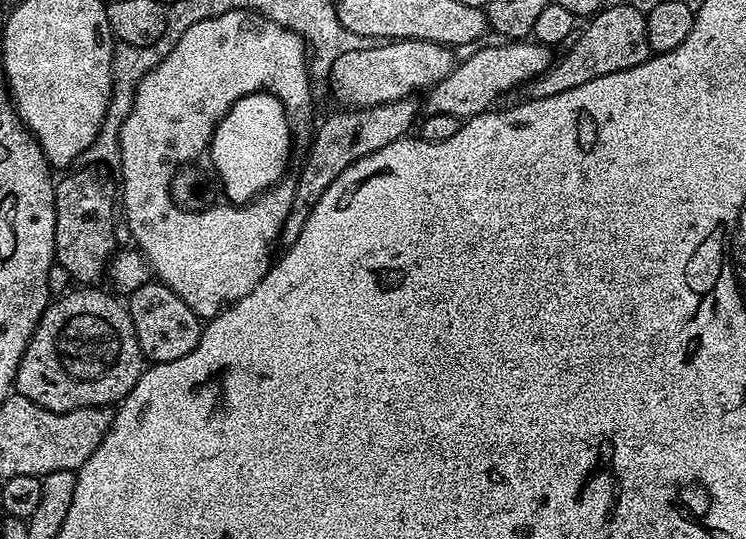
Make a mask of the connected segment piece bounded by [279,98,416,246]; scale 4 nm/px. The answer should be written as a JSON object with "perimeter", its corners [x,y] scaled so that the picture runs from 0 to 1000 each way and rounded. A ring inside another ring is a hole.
{"perimeter":[[[540,182],[538,186],[527,186],[517,193],[500,193],[497,197],[472,197],[466,208],[445,208],[429,230],[429,239],[422,239],[421,250],[417,254],[416,265],[412,269],[413,291],[408,297],[408,314],[402,319],[402,334],[395,336],[397,365],[391,377],[391,391],[381,414],[381,425],[375,430],[374,451],[385,456],[395,449],[399,434],[405,434],[405,419],[410,412],[413,395],[426,375],[426,367],[432,367],[432,360],[437,353],[437,345],[442,345],[442,338],[448,338],[448,330],[453,323],[458,323],[458,315],[464,315],[464,308],[469,308],[483,289],[496,286],[501,278],[507,278],[512,271],[517,271],[528,260],[535,260],[538,252],[548,243],[547,237],[552,230],[552,221],[558,215],[558,200],[551,193],[552,186]]]}

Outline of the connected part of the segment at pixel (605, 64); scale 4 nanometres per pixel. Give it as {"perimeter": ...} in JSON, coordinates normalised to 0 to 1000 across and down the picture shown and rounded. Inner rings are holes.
{"perimeter":[[[819,7],[806,15],[787,39],[783,61],[780,52],[776,65],[765,76],[767,91],[752,111],[749,106],[728,141],[720,141],[712,150],[714,180],[741,178],[759,167],[769,167],[769,160],[780,160],[796,145],[845,130],[875,102],[875,93],[869,83],[865,24],[857,22],[847,7]]]}

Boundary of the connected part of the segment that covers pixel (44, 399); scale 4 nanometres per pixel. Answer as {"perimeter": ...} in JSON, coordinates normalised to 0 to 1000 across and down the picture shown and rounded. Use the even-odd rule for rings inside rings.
{"perimeter":[[[123,531],[102,540],[107,542],[97,542],[82,557],[71,555],[66,562],[21,688],[20,725],[68,764],[154,751],[182,714],[196,681],[170,570],[162,558],[160,564],[154,547],[150,551],[139,542],[129,542],[134,538]]]}

